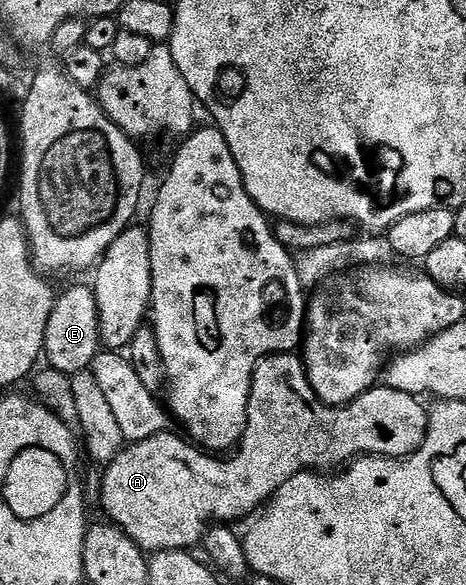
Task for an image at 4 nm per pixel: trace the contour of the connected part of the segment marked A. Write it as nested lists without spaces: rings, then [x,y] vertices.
[[[297,353],[266,355],[257,362],[249,402],[245,436],[236,448],[237,456],[226,463],[220,463],[217,460],[220,458],[202,453],[196,446],[188,447],[180,434],[162,433],[145,441],[128,444],[113,463],[104,468],[101,503],[110,515],[106,516],[126,531],[142,551],[156,553],[193,549],[207,534],[205,523],[216,521],[221,525],[233,525],[236,519],[251,514],[260,503],[268,504],[286,481],[302,471],[333,473],[336,467],[344,468],[362,457],[408,459],[423,445],[429,432],[429,411],[421,404],[424,402],[416,395],[391,389],[387,385],[370,387],[346,406],[329,407],[321,402],[309,384],[302,356]]]

